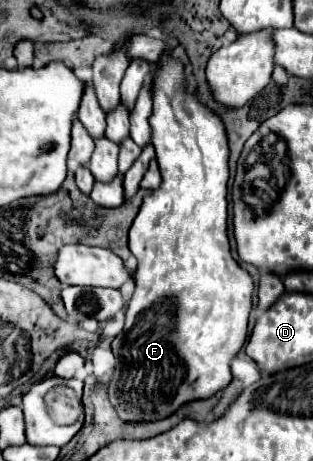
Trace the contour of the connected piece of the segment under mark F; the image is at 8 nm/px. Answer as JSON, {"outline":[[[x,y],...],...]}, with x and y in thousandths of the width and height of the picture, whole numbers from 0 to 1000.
{"outline":[[[524,121],[505,143],[479,273],[518,395],[454,434],[447,460],[415,495],[415,547],[441,564],[428,590],[435,629],[403,664],[396,716],[358,738],[371,807],[345,833],[345,859],[390,915],[498,915],[550,902],[613,868],[677,863],[716,846],[741,829],[735,785],[786,742],[812,633],[799,594],[741,560],[722,503],[722,395],[735,373],[716,269],[626,208],[594,204],[588,148],[569,130]]]}

